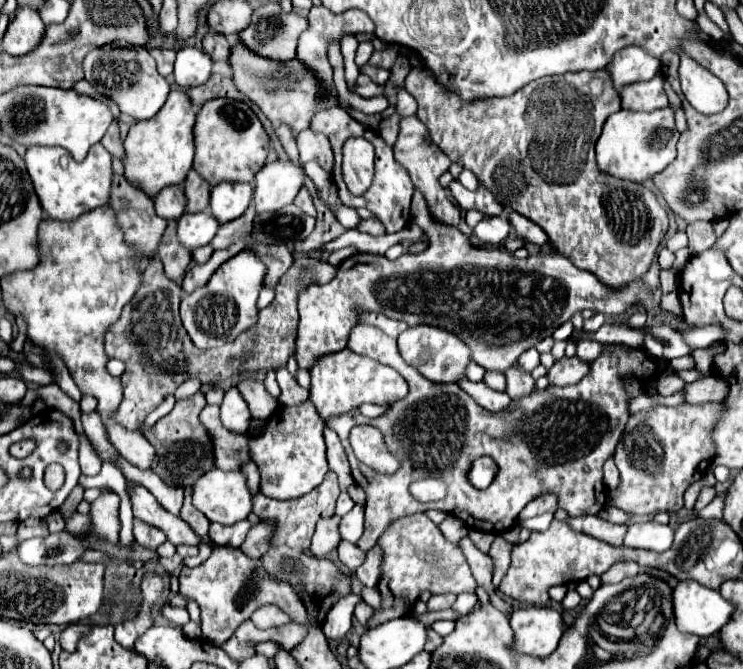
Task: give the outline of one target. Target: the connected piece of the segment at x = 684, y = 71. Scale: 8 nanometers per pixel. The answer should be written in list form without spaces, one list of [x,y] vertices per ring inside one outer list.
[[[681,54],[681,69],[678,70],[681,90],[686,100],[702,114],[714,114],[714,74],[702,68],[688,54]]]

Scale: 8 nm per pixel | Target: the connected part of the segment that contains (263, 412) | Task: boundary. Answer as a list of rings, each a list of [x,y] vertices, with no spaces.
[[[242,378],[238,382],[238,390],[242,392],[254,420],[266,420],[266,416],[270,416],[270,412],[278,406],[278,400],[258,378]]]

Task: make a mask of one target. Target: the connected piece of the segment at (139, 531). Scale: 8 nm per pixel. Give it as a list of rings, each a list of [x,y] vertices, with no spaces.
[[[134,518],[134,538],[140,546],[148,548],[148,550],[156,550],[162,542],[166,542],[166,534],[160,532],[158,528],[152,528],[148,524],[144,524],[142,520]]]

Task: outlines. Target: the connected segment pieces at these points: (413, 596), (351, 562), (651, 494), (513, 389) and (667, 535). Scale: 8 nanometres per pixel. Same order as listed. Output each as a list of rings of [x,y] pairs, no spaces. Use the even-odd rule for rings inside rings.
[[[424,512],[396,518],[380,534],[378,546],[382,548],[382,572],[378,580],[382,602],[380,608],[374,608],[374,614],[368,620],[366,628],[376,628],[382,622],[410,614],[422,592],[460,594],[474,592],[476,588],[476,580],[470,572],[460,544],[446,540],[440,528]]]
[[[342,540],[342,542],[338,544],[338,558],[340,558],[340,562],[342,562],[344,566],[348,566],[350,572],[356,572],[356,568],[364,564],[364,558],[366,558],[366,556],[364,556],[364,552],[362,552],[358,546]]]
[[[684,402],[680,406],[660,406],[650,414],[632,414],[618,452],[614,454],[614,462],[620,470],[620,486],[610,492],[608,506],[622,508],[636,516],[678,512],[684,506],[684,492],[694,482],[696,470],[698,478],[704,476],[716,456],[712,434],[722,412],[722,404]]]
[[[516,366],[514,368],[510,368],[510,370],[506,370],[504,372],[506,374],[506,380],[508,380],[508,384],[506,384],[506,394],[512,398],[512,400],[520,400],[520,398],[524,398],[524,396],[528,396],[528,394],[532,394],[534,392],[534,378],[530,376],[530,374],[524,374],[522,370],[518,370]]]
[[[644,522],[630,524],[628,534],[624,538],[624,546],[630,548],[646,548],[652,552],[666,552],[674,542],[674,528],[670,524]]]

